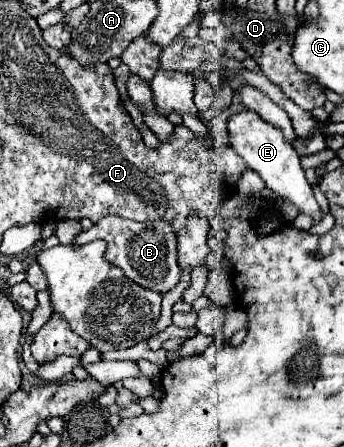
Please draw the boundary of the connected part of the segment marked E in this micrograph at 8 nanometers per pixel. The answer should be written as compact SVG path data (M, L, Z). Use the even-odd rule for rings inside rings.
M247 110L247 112L241 112L241 114L235 114L229 118L227 122L227 130L229 130L229 142L231 142L231 148L249 164L251 170L255 170L267 184L269 190L273 190L275 194L279 194L279 198L291 202L293 206L299 208L299 212L307 214L313 218L313 226L317 226L323 218L315 198L313 198L313 192L311 192L311 186L309 182L305 180L305 172L299 164L299 154L295 152L293 144L289 144L281 130L273 124L267 124L263 122L255 112Z

